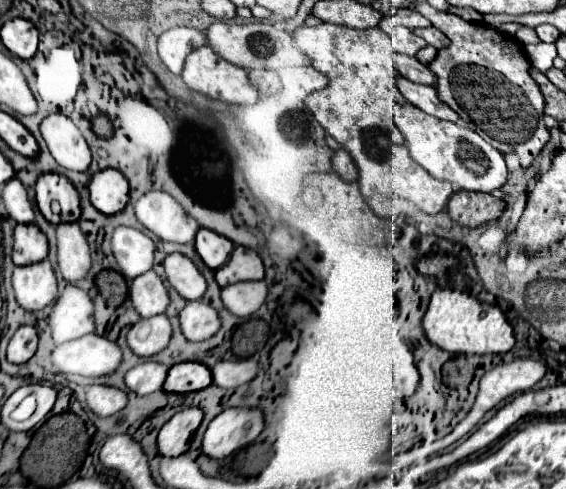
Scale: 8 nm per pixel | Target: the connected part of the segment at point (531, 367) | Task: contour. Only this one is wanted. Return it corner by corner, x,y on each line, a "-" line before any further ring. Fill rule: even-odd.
531,357
518,358
513,360
513,362
509,362
509,364
501,364
501,366
493,368
493,370
489,370
489,372
481,378
477,400
475,400
475,404
473,404
471,412
467,414
467,418
465,418
465,420
461,420
461,422
455,426
455,430
453,430
451,434
447,434
445,438
441,438
441,440
433,442
433,444
431,444
431,454
439,452
439,450
443,450
443,448
447,448
447,446
451,446
453,442
457,442
459,438
463,438
465,434
469,434
469,432
471,432
471,430
481,422
481,418
485,416
485,412
489,412
491,408
495,408
499,402
503,402
503,400
505,400
505,398
509,398
511,394
515,394
515,392
525,392
525,390
533,388
533,386
535,386
535,384
545,376
545,373
545,364

